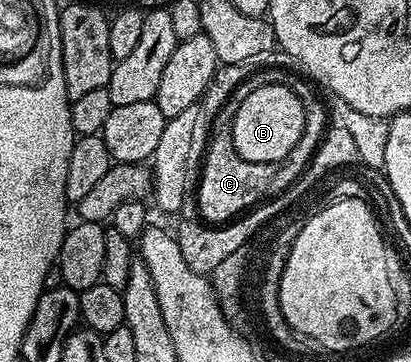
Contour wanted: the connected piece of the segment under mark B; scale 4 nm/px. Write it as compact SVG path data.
M266 81L254 91L246 91L233 118L233 144L243 161L281 164L298 144L303 131L303 101L281 81Z

